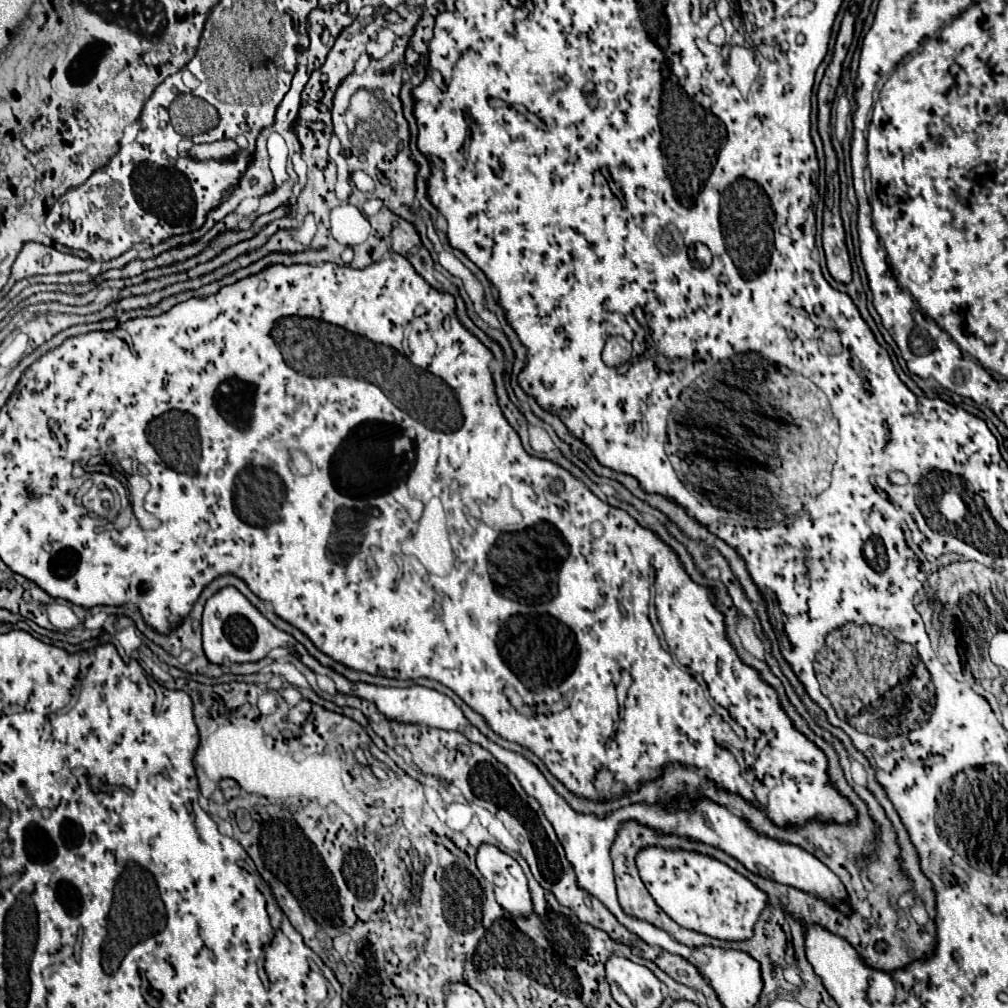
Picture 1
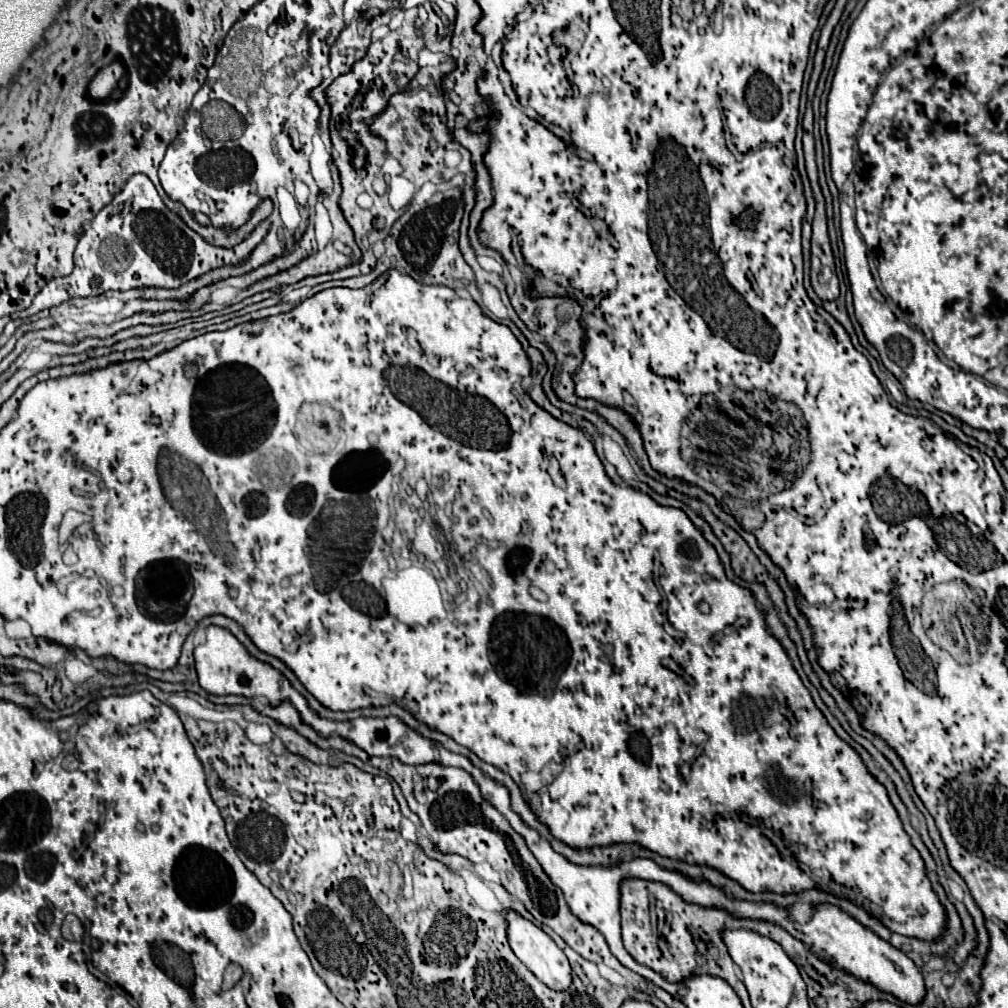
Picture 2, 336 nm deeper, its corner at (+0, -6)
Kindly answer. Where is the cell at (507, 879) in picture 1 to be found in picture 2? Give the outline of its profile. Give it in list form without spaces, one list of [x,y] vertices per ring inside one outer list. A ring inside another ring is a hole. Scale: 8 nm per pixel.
[[[507,909],[503,913],[505,923],[507,923],[507,939],[509,945],[513,949],[513,953],[521,959],[521,963],[545,985],[549,985],[555,991],[563,991],[571,985],[571,967],[569,961],[565,957],[565,953],[555,945],[555,941],[541,929],[537,927],[533,921],[525,919],[523,915],[519,915],[515,909]]]

